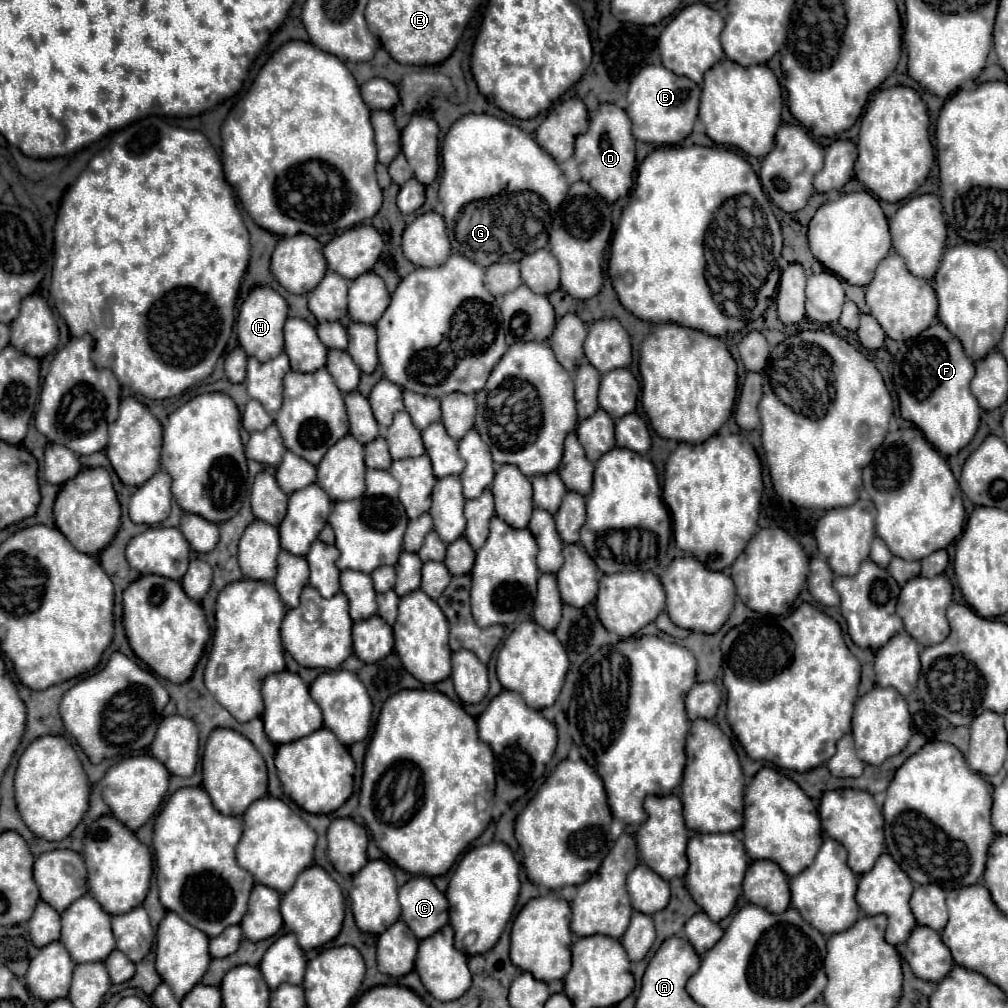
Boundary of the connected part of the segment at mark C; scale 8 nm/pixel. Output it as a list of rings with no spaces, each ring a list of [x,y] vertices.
[[[413,876],[401,886],[399,902],[403,908],[401,918],[419,940],[433,936],[433,932],[449,922],[445,894],[441,894],[427,876]]]

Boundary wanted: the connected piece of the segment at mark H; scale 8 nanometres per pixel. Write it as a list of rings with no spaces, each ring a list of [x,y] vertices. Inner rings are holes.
[[[257,286],[251,290],[247,300],[239,308],[237,316],[237,338],[247,356],[253,356],[257,360],[271,360],[273,356],[283,352],[283,324],[287,320],[287,302],[285,298],[269,288],[269,286]]]

